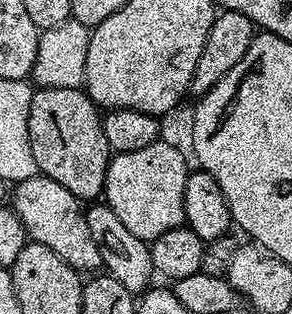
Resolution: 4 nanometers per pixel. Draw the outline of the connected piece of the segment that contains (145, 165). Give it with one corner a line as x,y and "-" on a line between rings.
166,141
145,145
145,149
133,149
133,153
112,154
103,186
105,202
133,237
156,239
161,233
169,233
169,229
184,226
188,174
186,157

